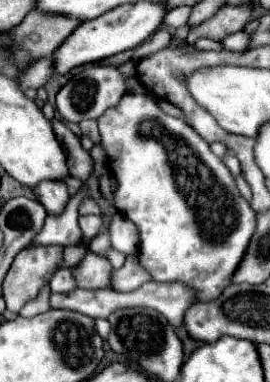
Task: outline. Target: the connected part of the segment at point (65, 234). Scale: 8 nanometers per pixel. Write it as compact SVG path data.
M80 187L76 197L68 201L64 211L60 215L48 215L42 231L32 239L34 247L46 247L46 245L78 245L82 239L80 227L78 227L78 205L80 201L88 197L86 189Z

